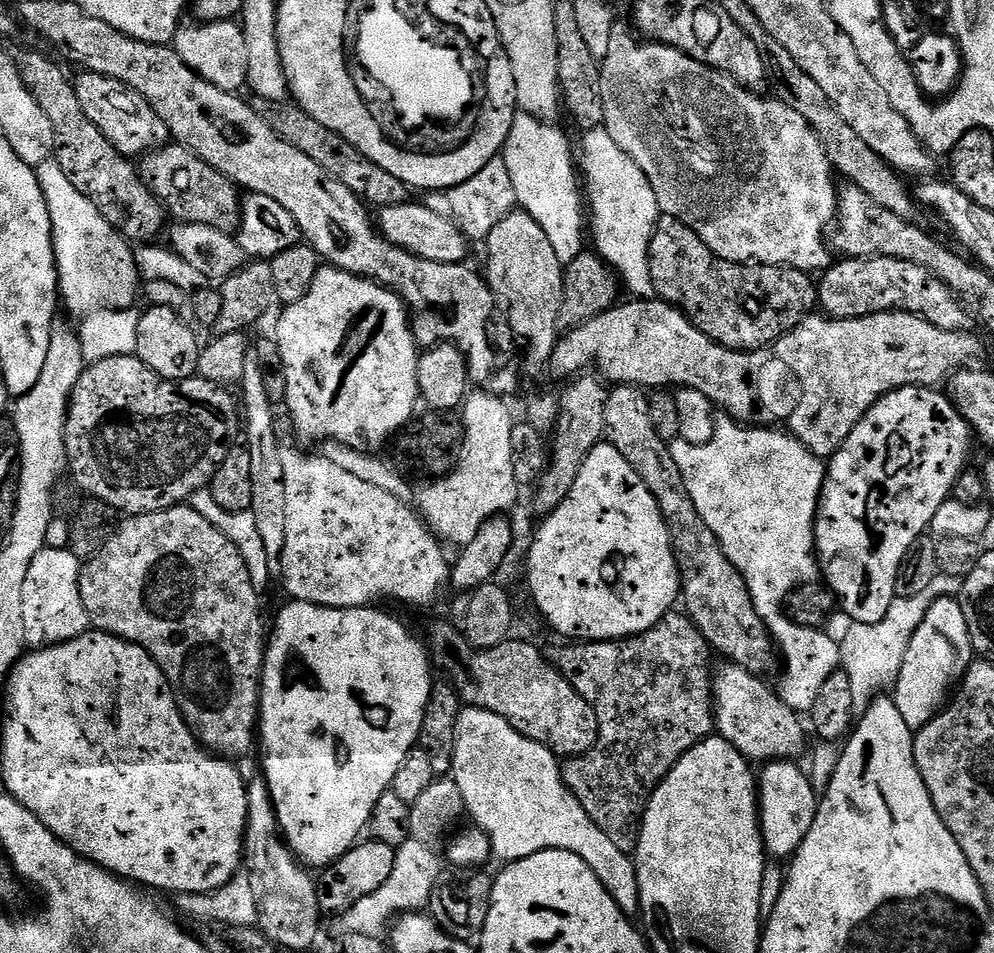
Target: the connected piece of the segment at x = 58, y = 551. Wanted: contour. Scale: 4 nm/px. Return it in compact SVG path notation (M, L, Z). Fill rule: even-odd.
M45 546L30 563L26 582L22 587L22 619L28 646L33 649L47 648L49 644L61 644L89 631L86 606L82 606L80 593L81 567L81 557L75 556L69 547Z

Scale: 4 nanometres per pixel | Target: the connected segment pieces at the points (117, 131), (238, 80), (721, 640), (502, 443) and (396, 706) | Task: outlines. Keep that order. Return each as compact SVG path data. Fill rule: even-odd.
M81 71L75 77L74 83L78 102L82 102L82 110L86 110L86 118L106 134L106 138L119 150L122 155L129 158L139 158L145 152L153 152L155 148L163 148L169 143L170 137L166 122L154 114L150 102L142 98L130 86L118 82L114 78L106 78L102 74Z
M209 20L185 23L176 29L174 47L176 52L203 80L218 90L239 93L248 83L248 51L244 29L236 20Z
M622 384L609 391L604 435L607 443L612 444L614 450L618 450L618 454L622 454L622 458L626 458L626 462L630 462L630 466L634 466L634 474L638 474L638 478L642 478L642 482L646 482L646 490L650 490L650 494L654 494L654 498L658 502L658 510L662 510L662 518L670 530L670 542L676 555L676 565L680 571L683 611L694 622L694 626L698 626L698 630L706 638L709 648L713 653L720 655L721 652L724 655L721 657L727 663L742 666L748 672L765 674L764 672L770 671L775 666L776 660L778 664L777 645L755 609L752 595L742 574L736 569L734 562L730 562L730 558L726 558L714 530L710 530L710 526L706 526L706 522L702 522L702 514L698 514L698 506L694 506L684 485L682 470L678 470L678 462L674 462L674 454L669 441L658 438L658 430L654 430L654 421L650 418L650 396L645 389L631 384Z
M473 391L462 405L465 421L464 451L447 475L441 475L429 488L419 489L420 510L433 530L452 544L467 546L478 538L478 530L490 518L511 513L518 485L512 461L514 417L505 401L489 392Z
M292 600L288 602L288 605L281 610L276 616L276 629L271 629L270 639L266 644L266 655L264 657L264 674L260 681L260 718L258 721L258 742L260 746L264 746L264 760L262 759L262 771L265 779L268 781L268 793L272 795L272 803L277 806L282 806L282 835L285 840L290 842L290 847L297 860L301 864L307 866L309 869L319 870L327 869L333 862L340 860L343 856L350 851L350 849L356 847L358 841L361 839L360 831L367 829L372 823L372 811L374 806L378 802L378 798L382 798L382 794L389 791L394 782L394 778L398 774L398 766L402 766L402 762L406 762L406 754L410 754L410 750L417 747L420 739L420 731L422 730L422 722L424 721L424 715L426 714L426 706L428 705L428 699L430 698L430 690L434 683L433 665L430 663L430 653L426 647L425 641L420 640L399 620L396 616L391 616L388 612L383 612L380 606L369 606L367 608L323 608L317 604L307 604L301 600Z

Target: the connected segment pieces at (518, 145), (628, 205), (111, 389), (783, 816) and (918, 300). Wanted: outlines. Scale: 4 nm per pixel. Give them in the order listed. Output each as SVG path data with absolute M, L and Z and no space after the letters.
M517 111L510 138L506 138L502 159L514 182L517 205L542 226L554 254L561 264L574 262L585 251L584 204L580 201L580 184L576 181L576 164L572 161L572 144L557 125Z
M589 128L584 136L584 176L588 179L588 196L592 199L592 236L596 239L595 251L608 264L608 267L616 273L622 281L623 287L632 291L636 298L652 298L656 296L656 287L650 274L650 258L648 247L652 241L652 235L656 233L656 221L662 213L658 206L658 198L638 162L610 138L605 128Z
M136 355L115 356L99 360L97 364L88 364L84 373L78 378L78 386L74 386L72 397L68 403L68 417L64 423L64 445L68 455L67 471L72 472L72 480L93 500L106 502L117 513L129 516L145 516L151 512L161 512L167 508L175 508L191 501L196 492L205 491L211 485L218 466L226 459L226 454L237 443L236 435L242 432L242 412L238 400L231 396L227 387L212 384L209 380L193 378L191 380L167 380L137 358Z
M773 760L763 765L764 773L758 776L758 803L760 806L760 833L764 835L764 846L769 857L791 857L802 846L806 834L816 817L818 794L812 788L809 773L799 768L799 763Z
M861 256L837 259L832 267L819 277L818 304L823 315L833 320L861 320L864 316L879 312L909 312L915 316L921 316L926 322L947 332L966 332L970 328L968 325L969 309L961 303L948 285L943 284L928 268L898 258Z

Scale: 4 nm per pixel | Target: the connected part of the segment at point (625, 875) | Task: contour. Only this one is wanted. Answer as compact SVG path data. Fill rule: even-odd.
M465 707L463 711L461 711L458 722L456 723L456 734L450 749L450 755L452 755L452 772L450 772L450 779L458 786L458 790L462 790L464 811L469 817L472 815L473 822L471 823L488 836L491 855L495 857L496 860L497 858L504 860L500 862L521 860L522 858L530 858L542 850L566 850L570 854L578 854L578 858L582 858L582 862L586 862L586 866L590 866L590 870L594 870L598 882L602 882L602 886L606 886L610 898L614 898L614 902L618 902L618 906L624 911L625 916L632 918L639 913L640 895L638 894L638 874L636 873L635 859L633 859L625 849L614 846L614 842L610 842L608 835L594 823L590 818L590 814L586 814L586 810L580 805L576 795L565 786L561 761L549 748L542 746L538 742L534 742L530 738L526 738L522 734L518 734L518 730L514 730L514 726L510 726L510 722L506 722L506 718L498 718L498 714L490 714L490 710Z

